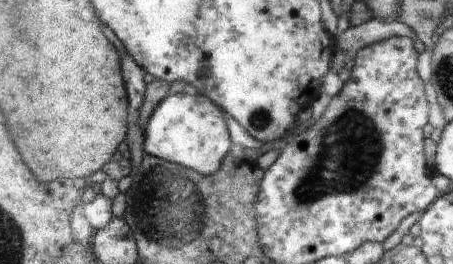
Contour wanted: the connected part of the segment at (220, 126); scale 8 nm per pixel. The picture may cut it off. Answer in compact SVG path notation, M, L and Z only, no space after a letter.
M190 89L170 94L154 112L146 128L146 151L162 159L195 169L204 175L213 175L222 166L231 142L224 110L217 108L210 98Z

